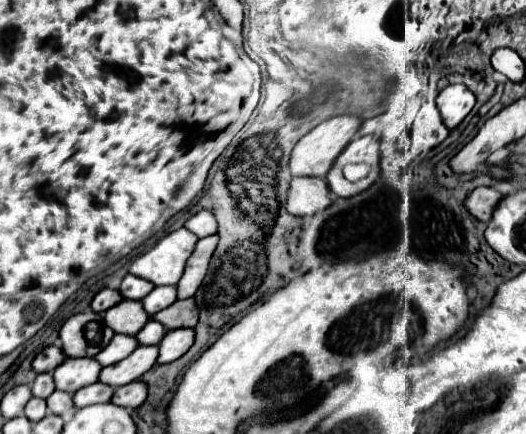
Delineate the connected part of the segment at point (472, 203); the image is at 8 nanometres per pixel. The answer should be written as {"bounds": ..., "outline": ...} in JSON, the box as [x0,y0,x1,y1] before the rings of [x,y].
{"bounds":[465,187,501,223],"outline":[[[477,187],[471,191],[465,199],[465,209],[475,217],[481,219],[483,223],[491,221],[491,213],[495,209],[495,203],[501,199],[501,193],[497,193],[491,187]]]}

